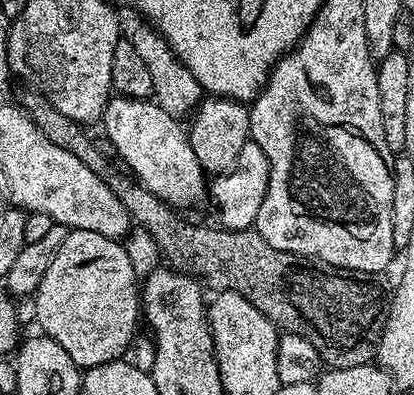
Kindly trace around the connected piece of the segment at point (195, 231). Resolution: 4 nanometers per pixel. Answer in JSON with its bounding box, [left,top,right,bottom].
[20,89,392,368]

